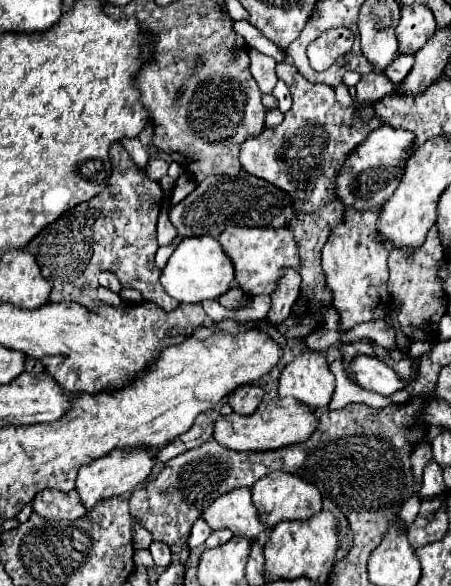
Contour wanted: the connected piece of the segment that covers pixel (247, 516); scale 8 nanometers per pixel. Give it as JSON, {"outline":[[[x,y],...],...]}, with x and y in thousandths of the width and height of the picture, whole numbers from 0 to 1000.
{"outline":[[[519,834],[483,848],[452,875],[448,886],[470,903],[510,903],[519,913],[568,920],[590,899],[572,882],[572,869],[559,858],[554,834]]]}

